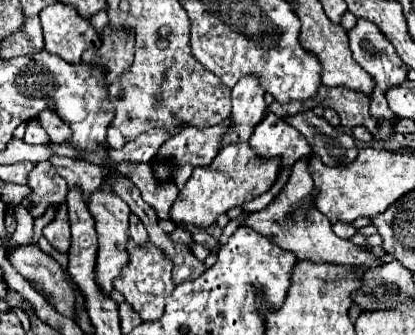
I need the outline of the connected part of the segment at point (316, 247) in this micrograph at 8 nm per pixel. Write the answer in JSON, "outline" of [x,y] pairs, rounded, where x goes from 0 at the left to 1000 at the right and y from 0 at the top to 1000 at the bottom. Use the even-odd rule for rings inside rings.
{"outline":[[[747,463],[720,475],[711,493],[706,493],[706,510],[701,510],[701,528],[692,540],[692,552],[682,558],[682,570],[663,588],[663,600],[624,630],[624,636],[605,636],[595,642],[576,672],[590,672],[590,678],[610,678],[619,696],[667,719],[667,731],[687,749],[706,749],[716,761],[716,773],[749,773],[759,785],[817,785],[817,791],[863,791],[875,803],[899,803],[899,797],[918,797],[923,779],[913,779],[913,767],[904,767],[889,743],[875,743],[875,737],[860,737],[851,731],[846,719],[831,719],[831,713],[817,713],[802,690],[798,690],[798,666],[793,654],[783,654],[783,642],[773,642],[764,624],[749,624],[740,636],[740,654],[735,648],[720,648],[720,654],[692,654],[692,636],[696,624],[720,606],[725,594],[735,594],[749,570],[754,570],[754,534],[752,522],[745,522],[745,504],[740,501],[740,484]]]}

